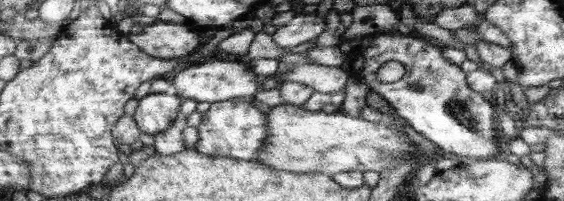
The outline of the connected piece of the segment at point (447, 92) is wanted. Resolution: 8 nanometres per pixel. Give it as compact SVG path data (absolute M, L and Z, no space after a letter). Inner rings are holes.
M400 28L376 34L365 49L354 55L362 56L364 66L360 73L349 74L365 83L371 92L383 97L411 128L436 146L439 154L445 151L487 160L504 149L504 142L497 130L495 104L471 89L468 74L443 55L443 45ZM392 61L405 65L405 77L397 83L383 84L377 72L383 64Z

